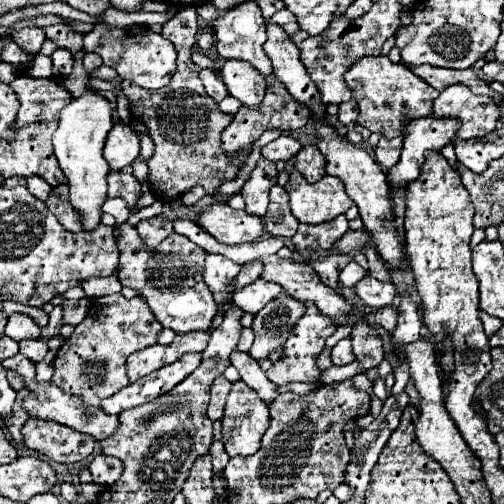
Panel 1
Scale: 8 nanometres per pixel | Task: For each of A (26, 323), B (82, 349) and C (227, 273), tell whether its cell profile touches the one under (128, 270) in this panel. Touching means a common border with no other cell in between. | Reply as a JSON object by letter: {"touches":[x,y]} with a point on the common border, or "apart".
{"A":"apart","B":{"touches":[151,311]},"C":{"touches":[207,285]}}

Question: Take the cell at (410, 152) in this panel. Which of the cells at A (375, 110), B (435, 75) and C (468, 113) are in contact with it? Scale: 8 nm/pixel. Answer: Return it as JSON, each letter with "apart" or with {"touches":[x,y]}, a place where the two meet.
{"A":{"touches":[420,117]},"B":"apart","C":{"touches":[453,118]}}

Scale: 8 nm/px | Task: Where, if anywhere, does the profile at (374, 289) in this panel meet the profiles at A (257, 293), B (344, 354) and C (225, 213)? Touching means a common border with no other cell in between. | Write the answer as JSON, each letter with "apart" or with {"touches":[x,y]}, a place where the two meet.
{"A":"apart","B":"apart","C":"apart"}

